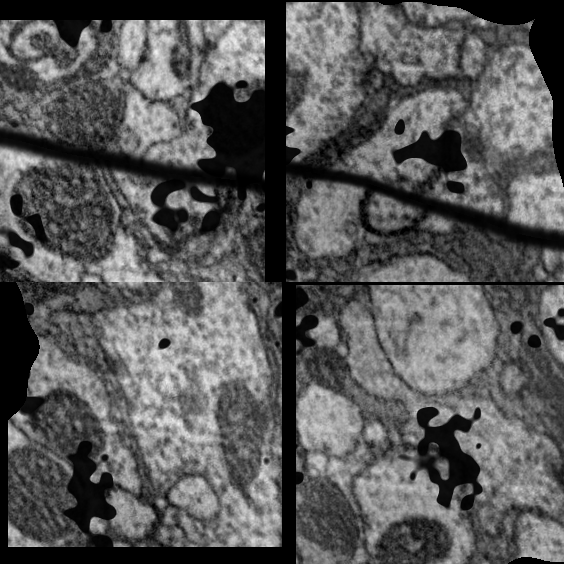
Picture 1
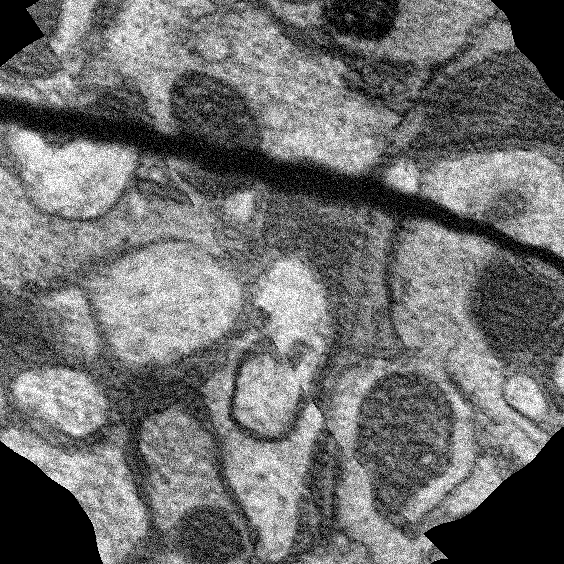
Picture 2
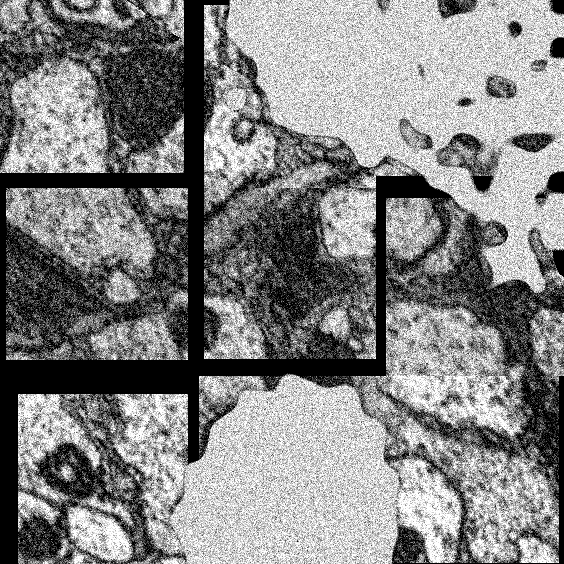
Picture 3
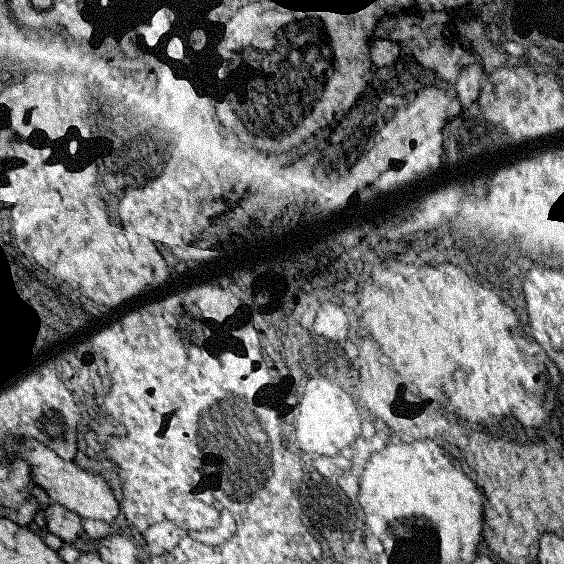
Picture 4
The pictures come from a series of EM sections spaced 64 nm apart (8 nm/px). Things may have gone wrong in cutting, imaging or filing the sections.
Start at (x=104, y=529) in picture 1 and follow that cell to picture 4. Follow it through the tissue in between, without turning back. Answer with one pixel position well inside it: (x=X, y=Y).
(x=67, y=524)

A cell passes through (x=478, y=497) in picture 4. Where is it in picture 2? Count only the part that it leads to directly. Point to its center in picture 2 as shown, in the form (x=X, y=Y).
(x=81, y=161)

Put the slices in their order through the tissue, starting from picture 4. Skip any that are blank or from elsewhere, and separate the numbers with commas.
4, 3, 2, 1

